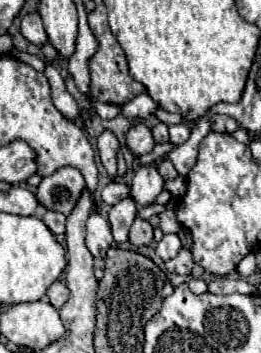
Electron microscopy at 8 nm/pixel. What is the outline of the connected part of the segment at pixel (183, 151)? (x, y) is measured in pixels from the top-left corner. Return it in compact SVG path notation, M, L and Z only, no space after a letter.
M203 116L203 118L197 120L195 130L191 130L189 140L187 140L185 144L181 144L181 146L175 146L173 150L169 150L169 152L165 154L167 160L173 162L173 166L177 168L177 172L179 172L181 176L187 176L189 170L193 168L193 164L195 164L195 160L197 160L199 142L201 142L201 138L203 138L207 132L209 132L209 124L207 124L207 120L205 120L205 116Z

